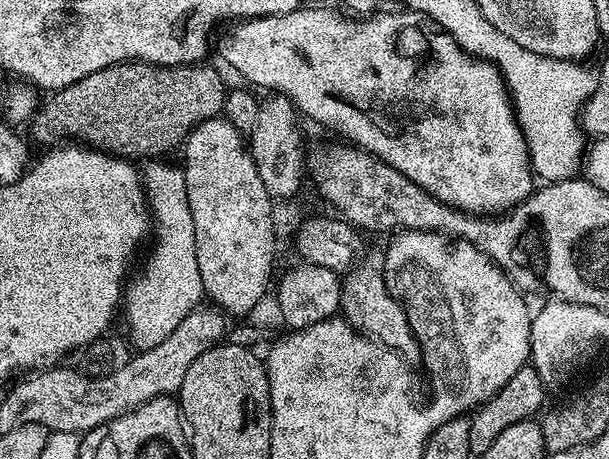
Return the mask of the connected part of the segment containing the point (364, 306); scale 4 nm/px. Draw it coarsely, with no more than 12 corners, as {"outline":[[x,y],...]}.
{"outline":[[384,252],[364,256],[341,285],[354,331],[420,354],[385,281]]}

